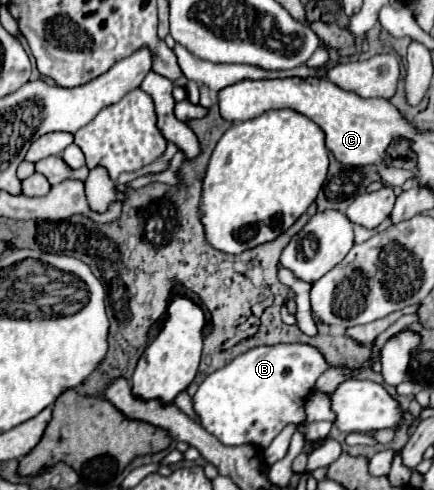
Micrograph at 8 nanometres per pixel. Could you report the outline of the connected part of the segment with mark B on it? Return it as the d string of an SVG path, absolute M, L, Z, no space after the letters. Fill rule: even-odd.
M261 345L211 373L197 389L193 405L203 429L223 445L253 445L265 451L287 427L305 421L305 401L317 379L329 369L323 353L313 345Z

